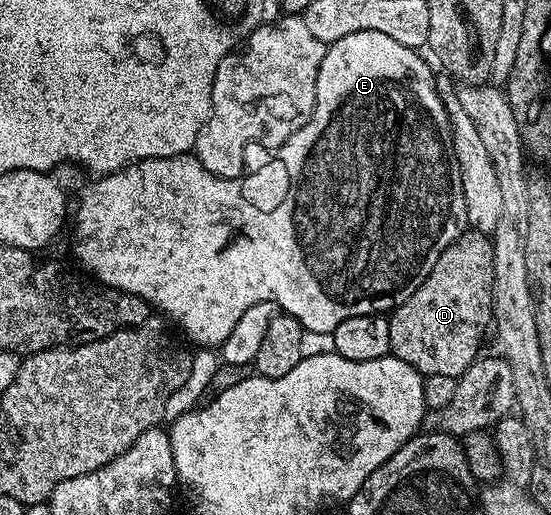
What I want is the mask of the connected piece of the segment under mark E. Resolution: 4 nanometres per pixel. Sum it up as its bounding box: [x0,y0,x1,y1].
[74,31,468,347]

